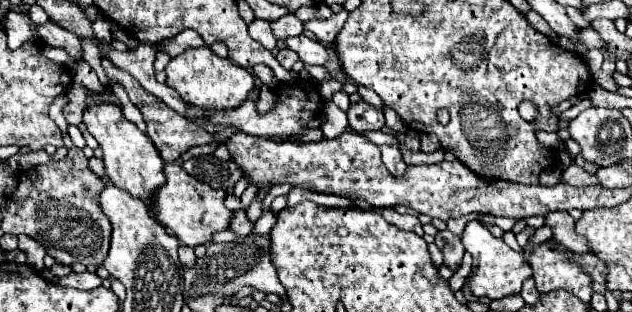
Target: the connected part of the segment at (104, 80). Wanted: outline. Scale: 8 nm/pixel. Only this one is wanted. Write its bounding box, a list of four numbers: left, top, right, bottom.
[81,41,109,86]

